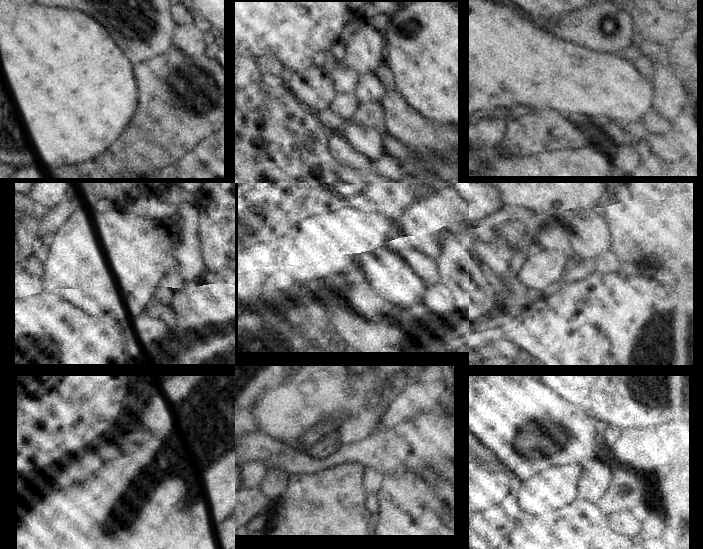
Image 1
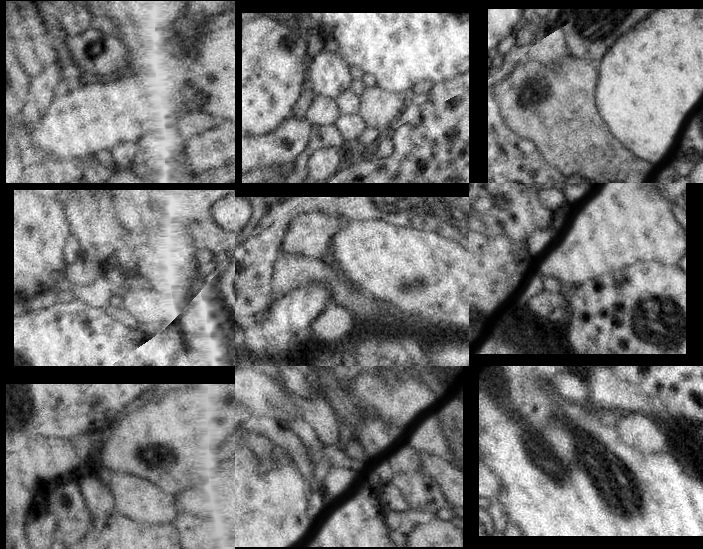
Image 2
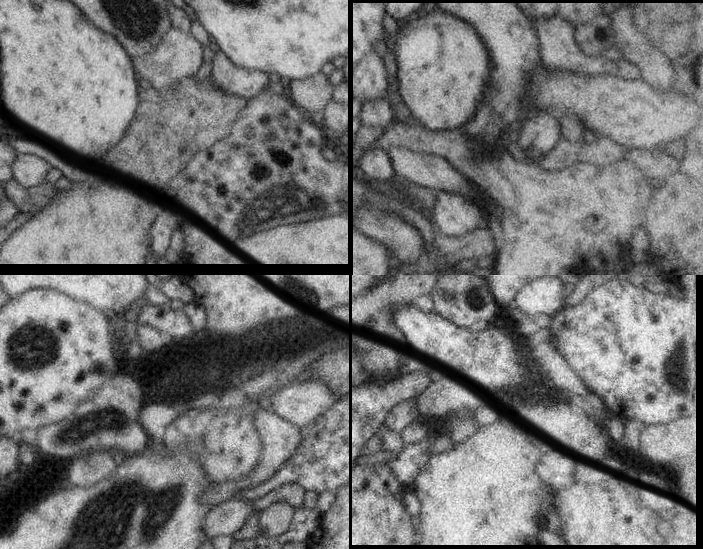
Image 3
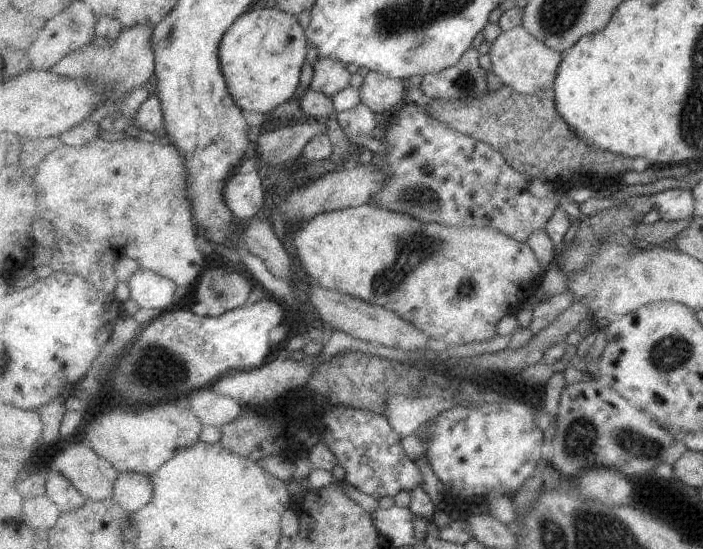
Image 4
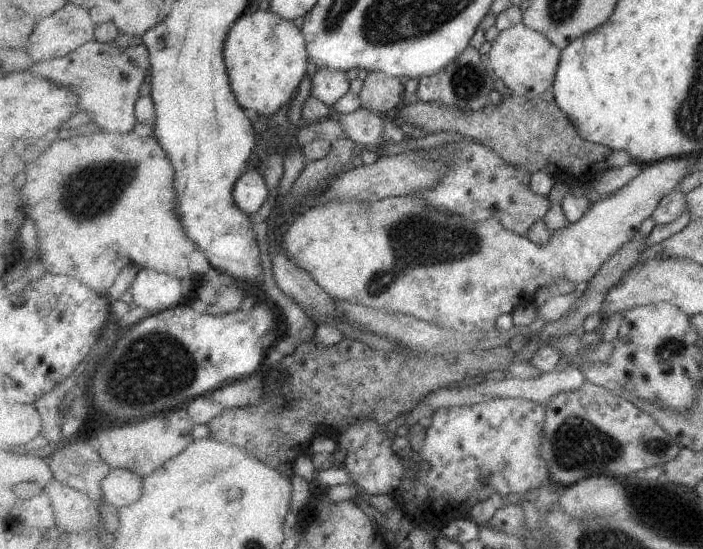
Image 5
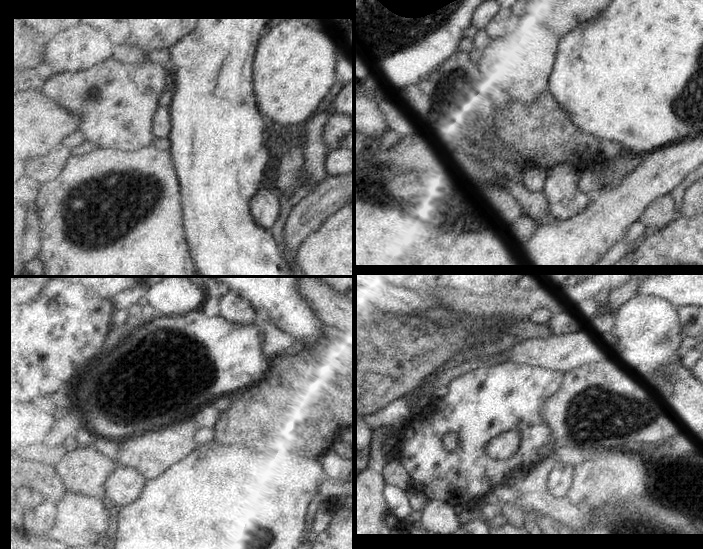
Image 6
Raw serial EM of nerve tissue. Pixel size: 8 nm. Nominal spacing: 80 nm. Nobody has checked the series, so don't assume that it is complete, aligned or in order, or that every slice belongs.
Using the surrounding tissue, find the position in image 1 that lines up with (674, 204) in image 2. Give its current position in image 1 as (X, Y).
(52, 237)

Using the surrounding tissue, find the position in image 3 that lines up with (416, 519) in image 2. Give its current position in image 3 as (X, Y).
(278, 546)

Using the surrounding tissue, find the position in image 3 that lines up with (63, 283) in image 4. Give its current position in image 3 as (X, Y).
(623, 293)

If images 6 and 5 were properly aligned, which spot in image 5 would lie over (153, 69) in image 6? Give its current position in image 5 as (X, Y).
(133, 54)

